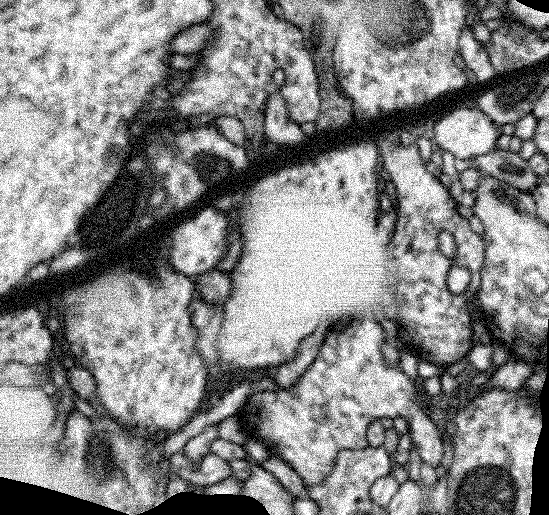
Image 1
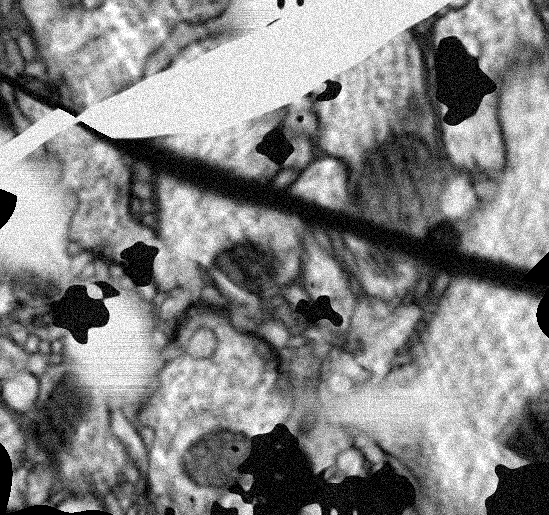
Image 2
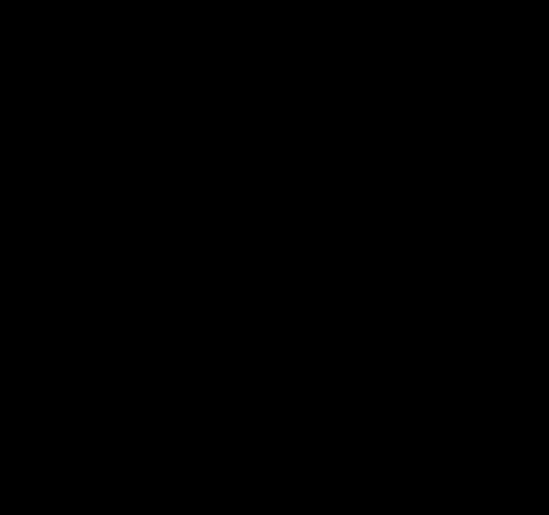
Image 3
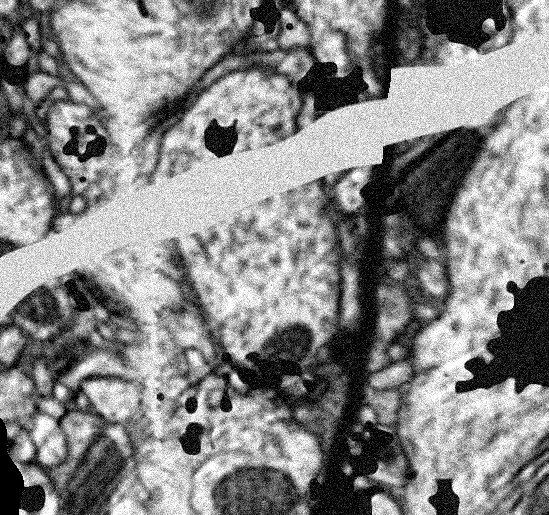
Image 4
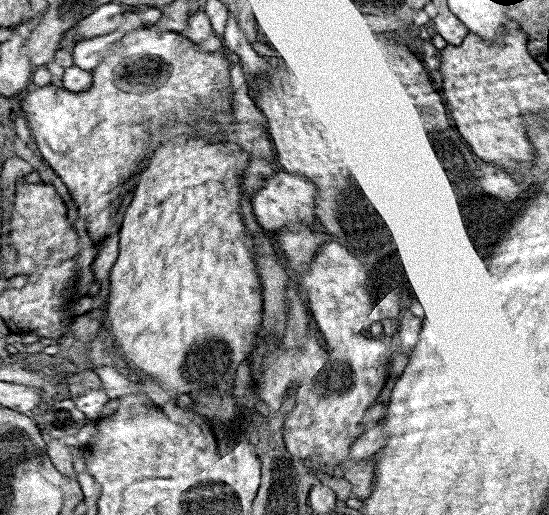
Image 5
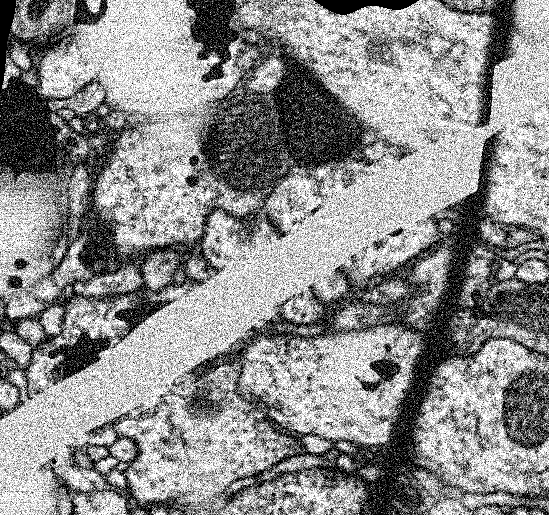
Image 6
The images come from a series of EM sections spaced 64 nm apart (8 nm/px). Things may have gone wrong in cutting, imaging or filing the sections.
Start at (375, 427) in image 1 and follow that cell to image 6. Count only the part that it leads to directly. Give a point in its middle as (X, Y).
(125, 450)

